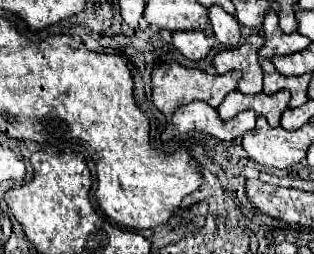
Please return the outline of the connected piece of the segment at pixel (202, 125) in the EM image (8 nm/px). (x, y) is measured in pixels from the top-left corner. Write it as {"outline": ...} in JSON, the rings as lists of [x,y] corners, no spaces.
{"outline":[[[198,100],[180,106],[172,116],[172,124],[178,132],[204,132],[220,140],[234,140],[254,128],[256,114],[246,110],[240,112],[234,120],[222,120],[216,108]]]}

